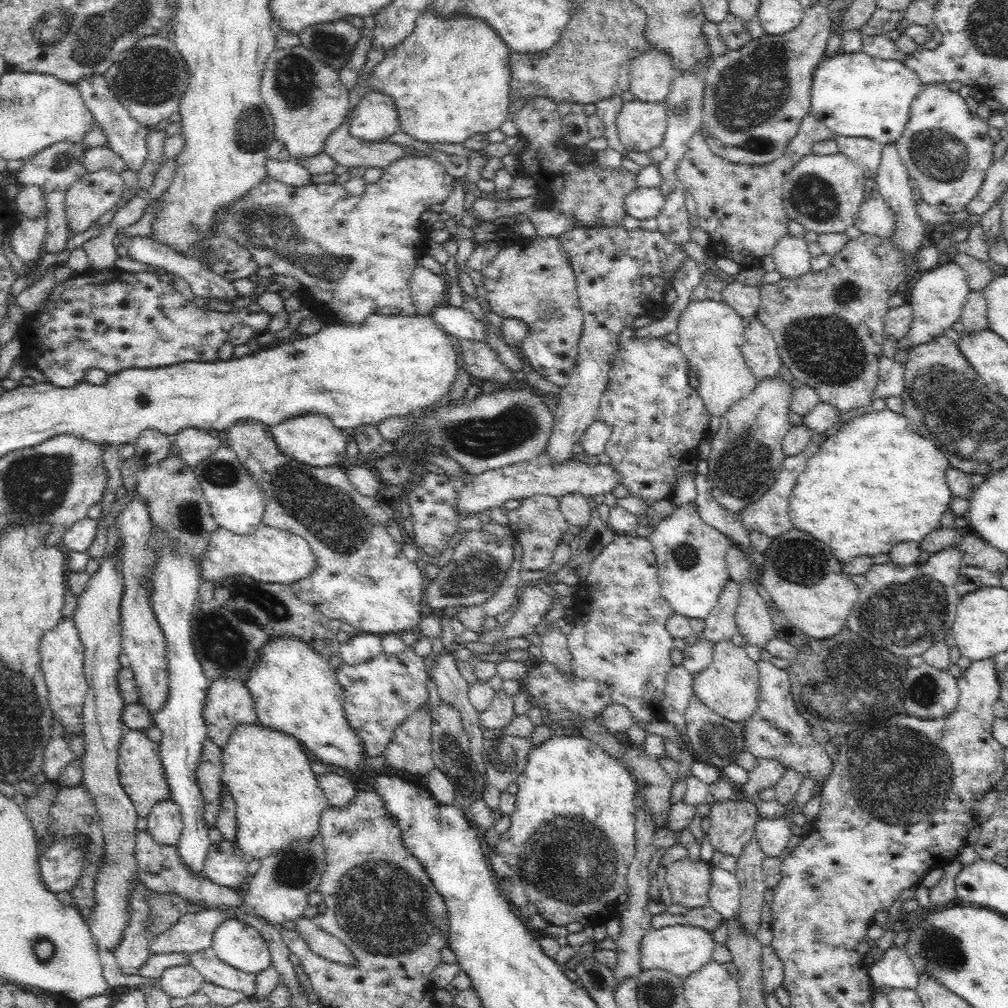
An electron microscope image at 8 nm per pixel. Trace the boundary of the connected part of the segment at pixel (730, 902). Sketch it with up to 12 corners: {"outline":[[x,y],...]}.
{"outline":[[711,865],[710,906],[723,919],[739,908],[737,876]]}

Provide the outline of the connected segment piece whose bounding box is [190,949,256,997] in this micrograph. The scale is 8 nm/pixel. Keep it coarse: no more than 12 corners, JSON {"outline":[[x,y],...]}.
{"outline":[[212,949],[190,965],[215,986],[256,994],[256,973],[225,964]]}

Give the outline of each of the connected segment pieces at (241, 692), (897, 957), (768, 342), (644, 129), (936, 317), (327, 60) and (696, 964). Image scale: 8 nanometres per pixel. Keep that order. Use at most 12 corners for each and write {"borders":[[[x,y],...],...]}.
{"borders":[[[210,683],[203,708],[207,741],[223,749],[235,728],[258,724],[249,688]],[[903,948],[868,966],[876,989],[915,990],[919,977]],[[757,317],[741,352],[758,381],[779,376],[772,333]],[[664,102],[623,103],[615,124],[626,151],[662,144]],[[953,262],[910,290],[912,326],[899,348],[924,344],[959,320],[970,291]],[[343,20],[298,33],[301,46],[339,70],[364,31]],[[688,925],[648,929],[643,970],[682,980],[703,968],[714,942]]]}

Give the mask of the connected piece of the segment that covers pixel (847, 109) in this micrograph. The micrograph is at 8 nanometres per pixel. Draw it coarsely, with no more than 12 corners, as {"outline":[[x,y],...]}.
{"outline":[[902,61],[816,66],[809,115],[837,137],[895,143],[921,82]]}

